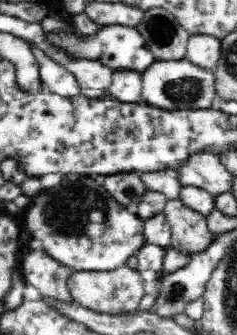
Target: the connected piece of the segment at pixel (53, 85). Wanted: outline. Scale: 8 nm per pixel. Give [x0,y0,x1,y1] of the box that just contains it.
[29,43,81,96]

